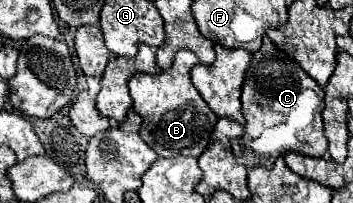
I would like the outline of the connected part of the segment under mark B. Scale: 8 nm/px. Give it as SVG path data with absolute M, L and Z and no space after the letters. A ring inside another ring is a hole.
M182 49L176 53L170 69L160 71L156 75L136 73L128 79L128 89L132 95L132 109L142 117L140 137L148 143L150 149L158 153L158 157L176 157L176 155L192 155L198 157L204 153L210 131L216 125L218 117L208 107L208 103L200 97L190 81L190 69L198 63L198 57Z

